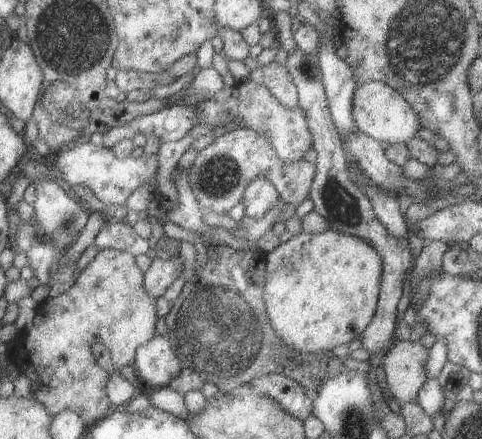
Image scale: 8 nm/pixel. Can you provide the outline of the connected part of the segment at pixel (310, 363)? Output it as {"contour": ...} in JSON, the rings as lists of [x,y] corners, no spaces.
{"contour":[[[212,243],[212,248],[220,260],[208,259],[202,273],[184,284],[168,316],[165,317],[165,335],[183,367],[197,370],[202,381],[212,382],[221,391],[232,391],[256,377],[278,373],[295,379],[309,394],[315,394],[320,383],[330,375],[329,362],[335,355],[332,350],[315,354],[297,352],[290,346],[286,347],[276,335],[270,325],[266,304],[263,303],[263,287],[266,283],[265,254],[256,249],[236,250],[226,244]]]}

